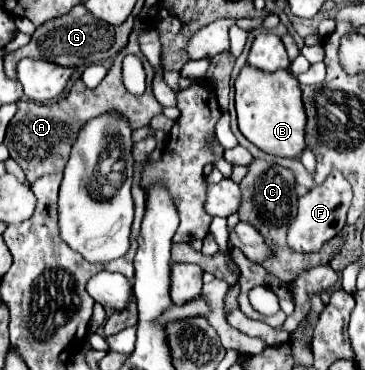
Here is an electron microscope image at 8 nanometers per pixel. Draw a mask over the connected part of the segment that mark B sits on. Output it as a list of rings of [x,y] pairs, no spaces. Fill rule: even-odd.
[[[249,64],[241,68],[235,78],[235,104],[241,134],[263,152],[297,158],[305,150],[305,110],[301,102],[301,88],[289,70],[259,72]]]

